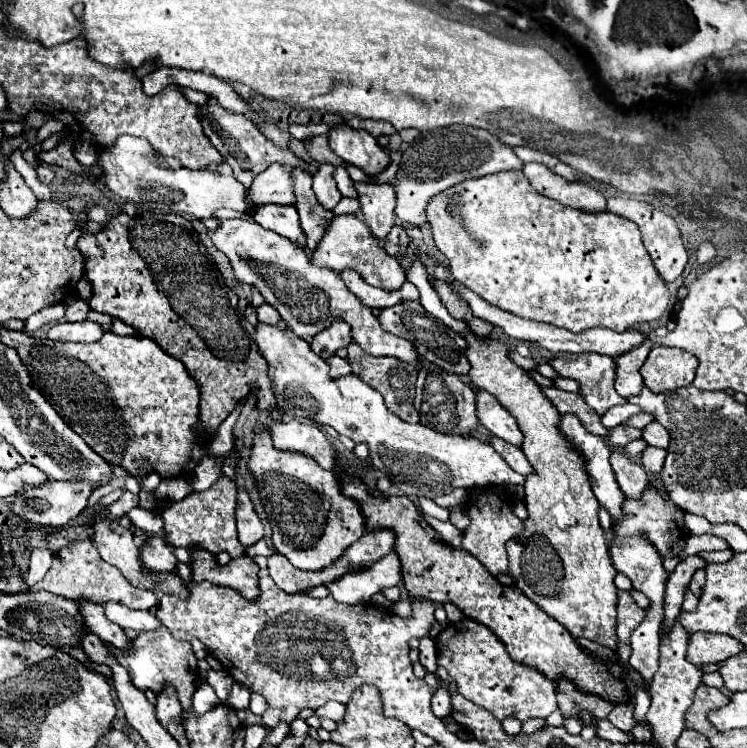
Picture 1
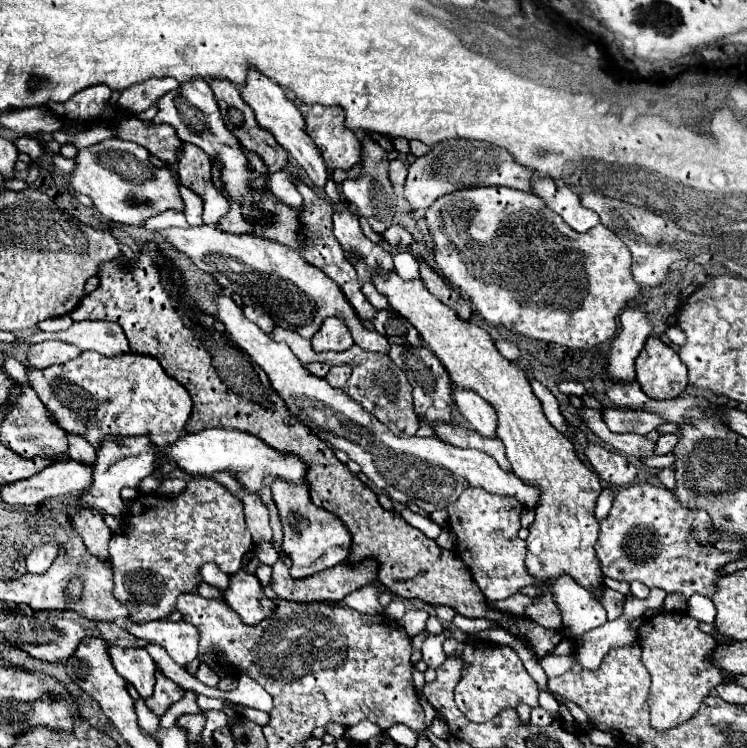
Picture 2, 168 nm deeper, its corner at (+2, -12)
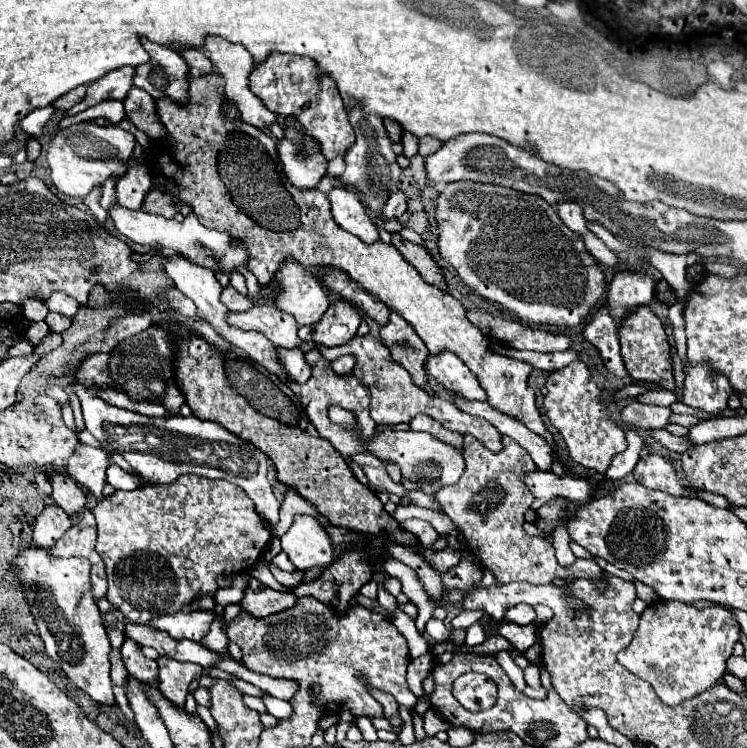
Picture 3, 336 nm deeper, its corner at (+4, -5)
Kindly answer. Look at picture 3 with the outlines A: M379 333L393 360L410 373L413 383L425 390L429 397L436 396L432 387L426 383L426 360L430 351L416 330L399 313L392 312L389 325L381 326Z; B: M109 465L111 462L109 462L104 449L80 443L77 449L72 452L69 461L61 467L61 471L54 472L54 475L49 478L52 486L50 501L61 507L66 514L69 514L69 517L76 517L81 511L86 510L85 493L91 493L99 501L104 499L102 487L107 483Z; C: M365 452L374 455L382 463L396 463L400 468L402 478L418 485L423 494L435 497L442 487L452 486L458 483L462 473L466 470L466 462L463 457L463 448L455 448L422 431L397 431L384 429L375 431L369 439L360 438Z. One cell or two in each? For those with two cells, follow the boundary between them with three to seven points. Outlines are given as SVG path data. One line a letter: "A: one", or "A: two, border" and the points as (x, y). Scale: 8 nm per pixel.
A: one
B: two, border (61, 472), (69, 476), (86, 492)
C: one

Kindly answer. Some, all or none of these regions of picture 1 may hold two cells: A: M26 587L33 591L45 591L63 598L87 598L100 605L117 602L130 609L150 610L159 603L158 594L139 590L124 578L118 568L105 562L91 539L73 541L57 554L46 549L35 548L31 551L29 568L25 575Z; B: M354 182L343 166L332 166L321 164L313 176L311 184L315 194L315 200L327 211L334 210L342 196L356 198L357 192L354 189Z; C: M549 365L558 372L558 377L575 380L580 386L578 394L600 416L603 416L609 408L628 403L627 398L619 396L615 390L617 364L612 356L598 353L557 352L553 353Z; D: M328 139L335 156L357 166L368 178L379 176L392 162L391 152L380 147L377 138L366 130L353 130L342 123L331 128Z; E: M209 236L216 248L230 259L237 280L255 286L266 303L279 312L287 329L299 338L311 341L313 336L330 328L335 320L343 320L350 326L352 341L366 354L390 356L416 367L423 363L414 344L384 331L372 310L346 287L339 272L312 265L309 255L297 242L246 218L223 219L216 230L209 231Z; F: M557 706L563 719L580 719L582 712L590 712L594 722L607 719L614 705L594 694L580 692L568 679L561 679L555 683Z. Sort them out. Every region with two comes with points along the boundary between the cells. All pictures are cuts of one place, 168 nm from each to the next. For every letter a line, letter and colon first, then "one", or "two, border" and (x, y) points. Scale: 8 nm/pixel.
A: two, border (53, 554), (47, 572), (32, 589)
B: two, border (335, 167), (332, 176), (341, 196)
C: one
D: one
E: one
F: one

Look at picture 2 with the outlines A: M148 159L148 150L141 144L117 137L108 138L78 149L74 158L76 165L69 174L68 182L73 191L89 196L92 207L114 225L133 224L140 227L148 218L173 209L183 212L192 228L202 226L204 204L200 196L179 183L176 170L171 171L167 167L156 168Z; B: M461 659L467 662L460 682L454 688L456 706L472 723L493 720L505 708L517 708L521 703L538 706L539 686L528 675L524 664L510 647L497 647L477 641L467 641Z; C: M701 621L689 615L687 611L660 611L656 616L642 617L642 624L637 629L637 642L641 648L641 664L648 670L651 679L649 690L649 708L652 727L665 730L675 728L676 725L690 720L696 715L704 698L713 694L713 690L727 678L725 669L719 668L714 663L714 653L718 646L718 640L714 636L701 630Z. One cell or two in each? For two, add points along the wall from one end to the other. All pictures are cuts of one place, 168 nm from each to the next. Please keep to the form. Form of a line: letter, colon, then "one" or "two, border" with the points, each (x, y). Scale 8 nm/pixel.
A: two, border (179, 183), (177, 190), (181, 198), (183, 211)
B: one
C: one

